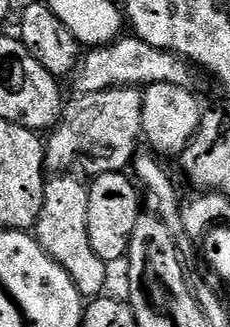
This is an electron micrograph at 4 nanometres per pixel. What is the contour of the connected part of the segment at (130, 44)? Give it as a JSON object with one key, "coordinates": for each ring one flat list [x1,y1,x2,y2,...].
{"coordinates":[[120,36,108,46,88,49,82,55,73,75,73,81,75,81,74,93,81,95,111,90,114,86,146,88,162,82,177,84,177,88,199,92,204,79,197,67,192,62,187,61,186,58,182,58,180,54,174,54,161,48,153,48,153,44,145,44,145,40,134,36]]}

